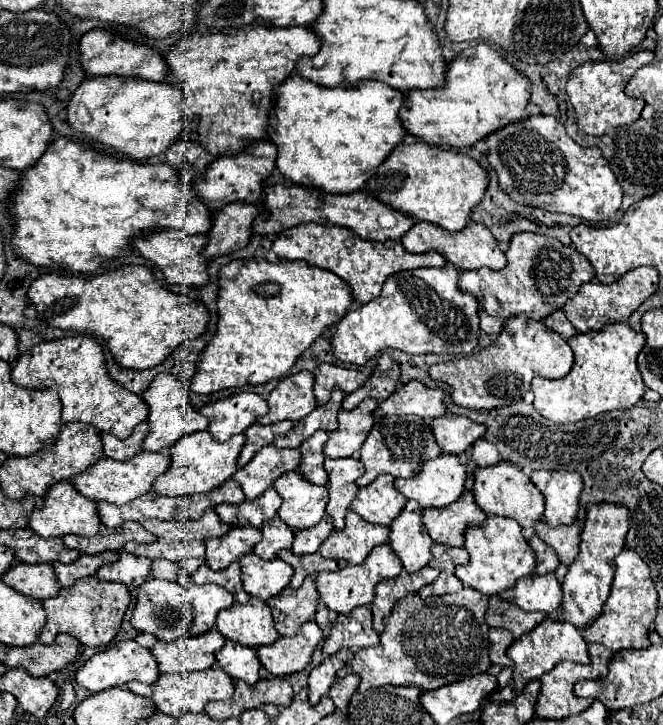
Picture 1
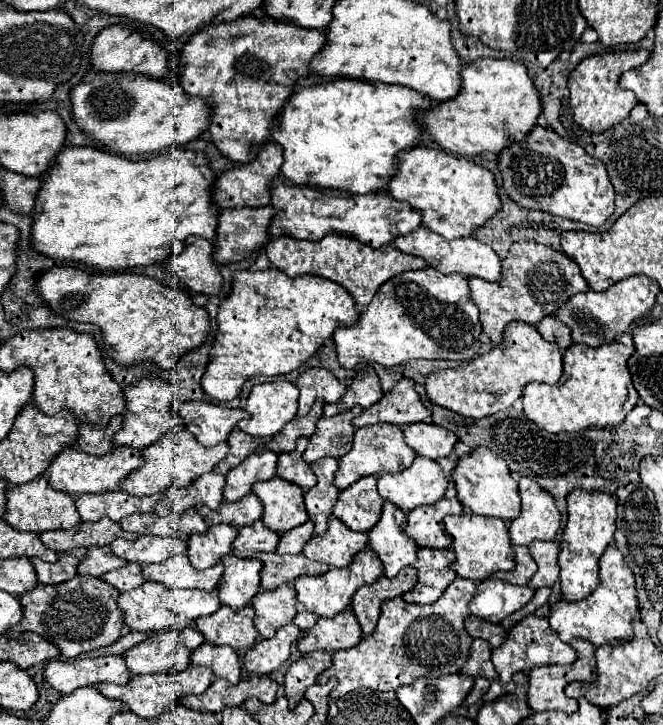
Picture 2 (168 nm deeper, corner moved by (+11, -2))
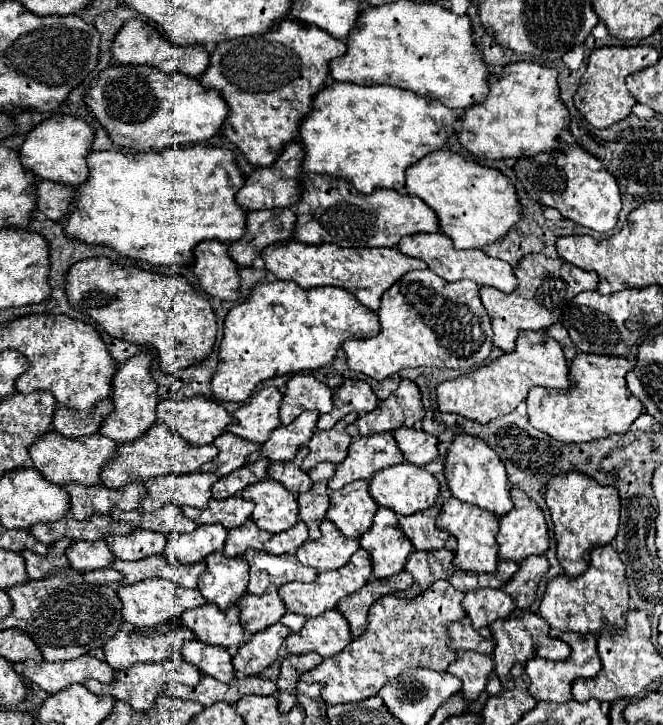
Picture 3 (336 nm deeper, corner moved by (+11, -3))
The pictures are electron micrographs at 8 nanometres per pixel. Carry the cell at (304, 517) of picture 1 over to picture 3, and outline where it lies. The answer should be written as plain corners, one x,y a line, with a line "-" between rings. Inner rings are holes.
259,480
257,484
245,488
241,496
255,502
251,518
261,530
277,534
291,528
299,520
299,504
295,494
275,480

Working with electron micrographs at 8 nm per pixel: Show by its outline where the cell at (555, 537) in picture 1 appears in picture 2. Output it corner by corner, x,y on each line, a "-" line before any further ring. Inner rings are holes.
537,541
529,545
529,553
537,563
537,571
529,579
527,587
531,589
553,587
553,583
559,579
559,563
557,563
559,545
555,541

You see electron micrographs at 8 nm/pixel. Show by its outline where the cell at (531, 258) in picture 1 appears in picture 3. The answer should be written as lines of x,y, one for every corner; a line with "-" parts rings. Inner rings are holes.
523,256
515,268
517,288
509,294
481,286
479,296
481,302
491,318
493,328
493,344
503,352
511,352
515,348
515,338
519,330
545,330
549,324
557,322
561,312
565,310
571,300
585,290
597,290
599,276
595,272
581,270
561,258
547,258
547,256

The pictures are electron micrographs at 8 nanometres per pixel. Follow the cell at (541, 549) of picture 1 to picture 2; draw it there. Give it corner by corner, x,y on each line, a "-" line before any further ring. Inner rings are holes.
513,547
513,551
515,551
515,569
503,573
503,581
513,585
527,585
537,565
533,563
527,547

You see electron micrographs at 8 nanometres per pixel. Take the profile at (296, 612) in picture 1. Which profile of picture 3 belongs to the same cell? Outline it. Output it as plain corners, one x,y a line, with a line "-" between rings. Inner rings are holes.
275,586
261,596
245,594
237,604
241,608
241,626
249,634
257,634
267,626
277,624
285,614
285,604
281,604

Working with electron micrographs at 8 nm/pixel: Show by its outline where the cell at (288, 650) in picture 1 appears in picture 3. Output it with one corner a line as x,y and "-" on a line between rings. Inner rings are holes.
281,622
265,628
263,632
257,632
245,644
241,644
237,654
233,656
235,670
247,676
261,674
267,666
275,662
277,652
289,634
291,630
285,628

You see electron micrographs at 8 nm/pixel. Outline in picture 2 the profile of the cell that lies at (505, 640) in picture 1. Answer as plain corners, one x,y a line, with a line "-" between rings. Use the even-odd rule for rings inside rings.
483,639
473,641
473,645
469,649
469,657
467,657
465,665
461,667
461,673
469,675
469,677
485,677
489,681
497,681
497,671
491,663
489,643
485,643

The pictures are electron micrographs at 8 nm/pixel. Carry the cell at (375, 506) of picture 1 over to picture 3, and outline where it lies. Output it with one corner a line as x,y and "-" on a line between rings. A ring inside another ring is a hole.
355,480
341,490
335,490
331,496
331,508
327,518
347,536
361,538
373,524
373,516
379,510
379,504
371,500
369,482

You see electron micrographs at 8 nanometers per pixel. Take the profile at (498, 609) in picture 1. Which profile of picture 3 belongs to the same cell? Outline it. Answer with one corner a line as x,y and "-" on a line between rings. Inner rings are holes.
465,616
463,620
449,626
451,644
455,650
475,650
481,654
493,654
495,642
489,638
483,638
473,626
471,620

